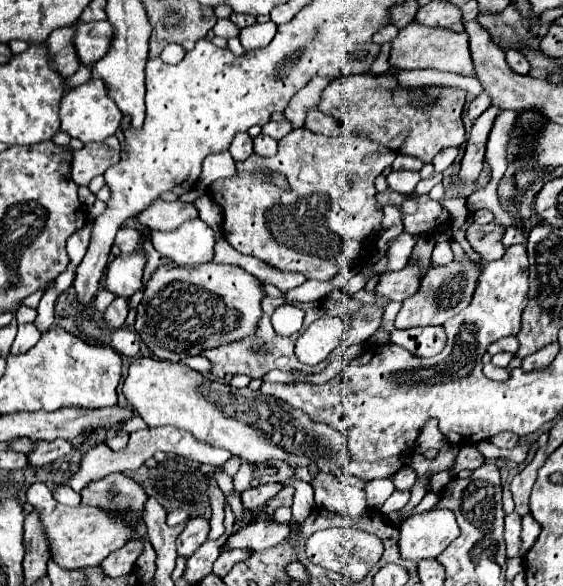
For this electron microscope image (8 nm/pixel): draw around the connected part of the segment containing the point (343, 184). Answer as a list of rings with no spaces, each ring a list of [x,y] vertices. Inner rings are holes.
[[[307,128],[291,130],[279,140],[279,152],[275,156],[263,158],[253,154],[245,162],[237,162],[235,176],[215,180],[209,186],[213,200],[223,210],[223,236],[241,254],[261,258],[279,270],[301,272],[315,280],[331,280],[343,268],[355,264],[381,232],[383,210],[377,208],[375,178],[393,164],[395,156],[393,150],[387,150],[387,146],[371,140],[367,134],[341,134],[329,138]],[[269,174],[283,174],[289,190],[275,186],[269,180]]]

